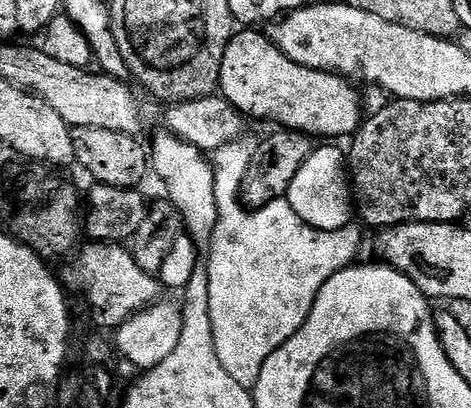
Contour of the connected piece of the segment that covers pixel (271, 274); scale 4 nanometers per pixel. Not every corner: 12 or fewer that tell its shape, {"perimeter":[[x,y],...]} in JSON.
{"perimeter":[[245,140],[212,155],[219,364],[246,388],[303,328],[362,230],[285,198],[247,209]]}

